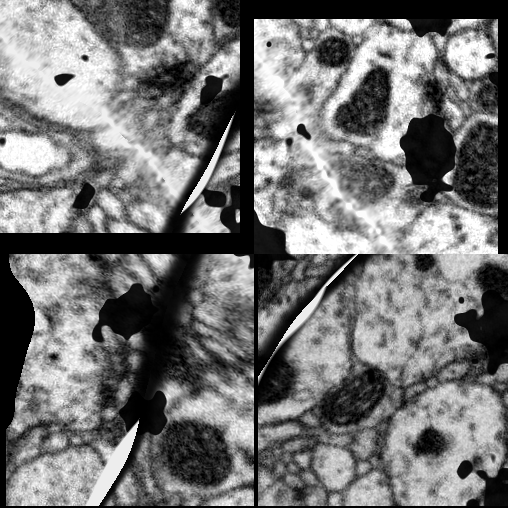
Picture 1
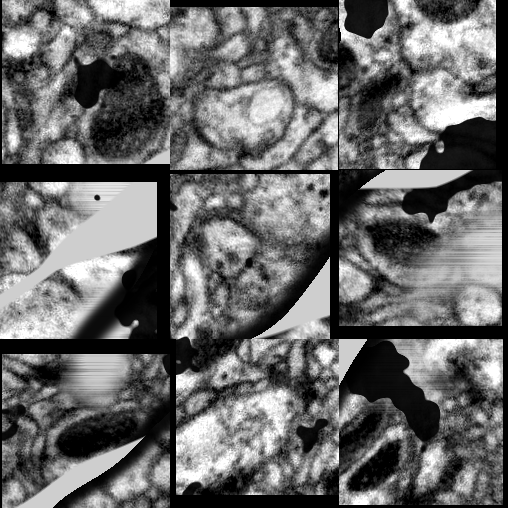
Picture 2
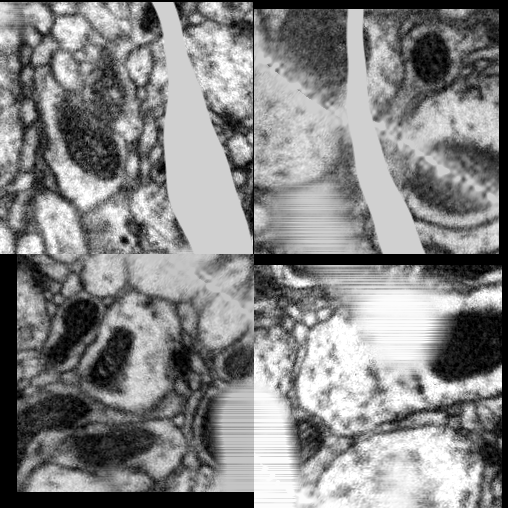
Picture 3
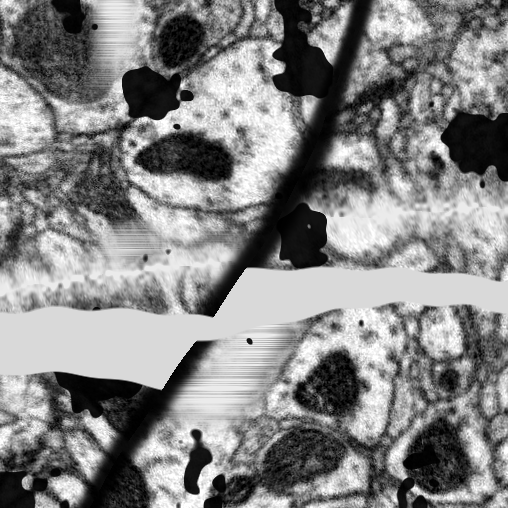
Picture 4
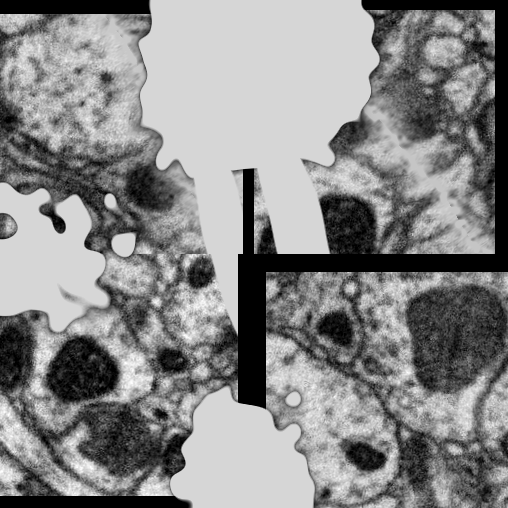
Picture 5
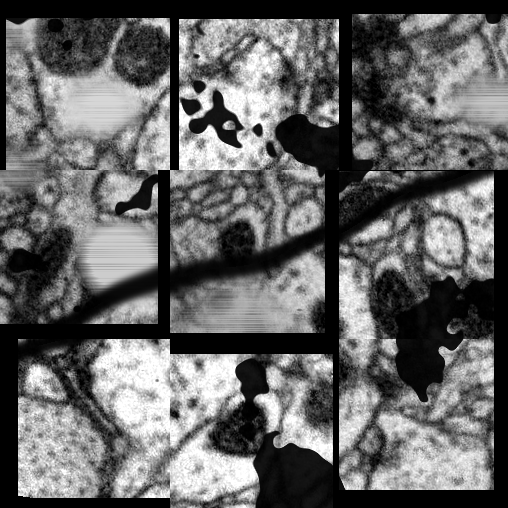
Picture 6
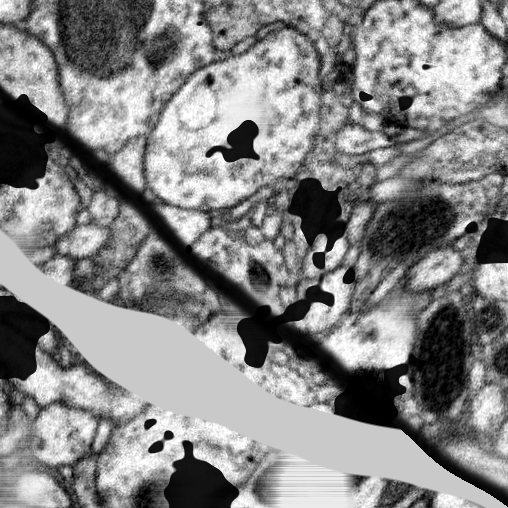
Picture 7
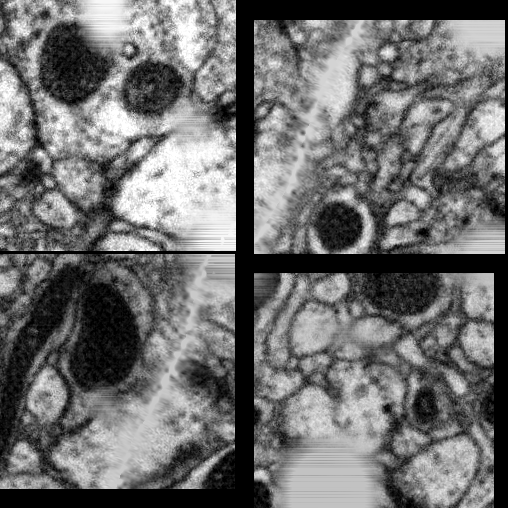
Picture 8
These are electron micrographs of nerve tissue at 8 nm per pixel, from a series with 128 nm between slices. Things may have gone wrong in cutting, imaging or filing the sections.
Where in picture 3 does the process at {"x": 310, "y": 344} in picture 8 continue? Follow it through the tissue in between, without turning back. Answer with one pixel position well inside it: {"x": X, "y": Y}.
{"x": 104, "y": 273}

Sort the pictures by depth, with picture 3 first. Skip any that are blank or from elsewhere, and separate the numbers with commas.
3, 1, 4, 5, 7, 6, 8, 2

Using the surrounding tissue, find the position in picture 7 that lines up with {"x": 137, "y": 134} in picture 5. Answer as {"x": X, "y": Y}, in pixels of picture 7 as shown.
{"x": 358, "y": 106}

